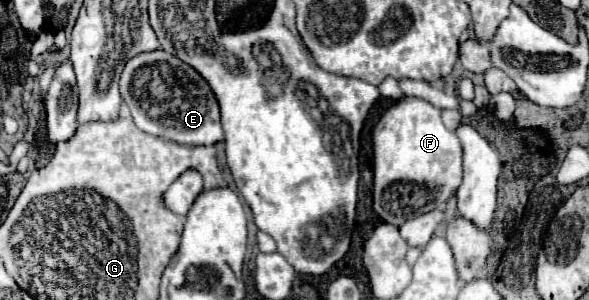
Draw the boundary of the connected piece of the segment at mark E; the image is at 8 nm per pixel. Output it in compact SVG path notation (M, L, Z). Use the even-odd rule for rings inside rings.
M167 51L139 53L129 59L121 79L121 97L131 109L135 125L151 135L183 145L211 145L223 141L217 99L207 81L179 57Z

